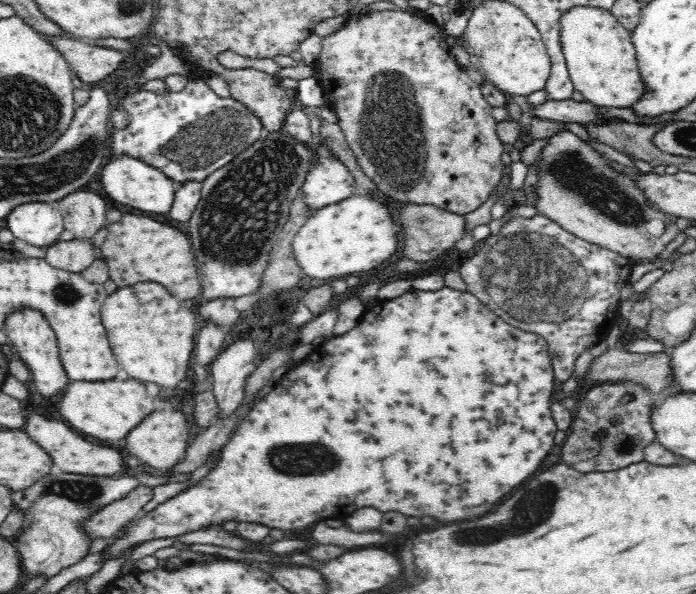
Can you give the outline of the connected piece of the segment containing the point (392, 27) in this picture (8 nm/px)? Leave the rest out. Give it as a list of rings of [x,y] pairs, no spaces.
[[[382,10],[382,12],[366,15],[352,15],[342,30],[322,37],[322,52],[313,65],[315,70],[313,76],[322,85],[326,100],[331,102],[334,107],[336,116],[338,116],[337,124],[344,133],[345,141],[354,153],[362,172],[377,186],[382,194],[397,202],[434,205],[448,212],[464,215],[480,208],[488,200],[488,196],[492,194],[494,187],[500,182],[504,172],[502,163],[504,143],[496,135],[497,122],[492,117],[493,106],[486,102],[479,85],[466,75],[464,68],[457,64],[450,52],[447,52],[444,47],[446,40],[449,40],[449,37],[445,34],[442,24],[432,22],[425,13],[414,12],[414,14],[410,14],[410,12],[399,10]]]

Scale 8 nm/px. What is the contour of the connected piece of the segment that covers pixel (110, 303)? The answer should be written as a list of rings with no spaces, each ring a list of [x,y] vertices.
[[[140,282],[136,286],[120,288],[104,300],[102,322],[112,352],[130,378],[154,382],[162,388],[176,388],[186,378],[194,350],[196,316],[164,286],[158,282]]]

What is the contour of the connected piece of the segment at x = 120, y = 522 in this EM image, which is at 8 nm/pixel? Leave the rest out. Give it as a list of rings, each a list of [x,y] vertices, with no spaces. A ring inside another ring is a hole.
[[[138,486],[124,499],[114,502],[102,511],[92,514],[82,527],[85,534],[95,541],[100,538],[114,538],[129,523],[140,515],[140,511],[153,498],[150,486]]]

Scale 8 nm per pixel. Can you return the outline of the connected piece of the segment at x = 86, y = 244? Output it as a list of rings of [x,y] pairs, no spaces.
[[[58,240],[52,246],[44,248],[45,261],[52,267],[70,273],[82,273],[95,261],[94,246],[90,240]]]

